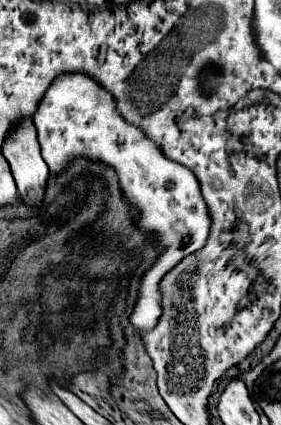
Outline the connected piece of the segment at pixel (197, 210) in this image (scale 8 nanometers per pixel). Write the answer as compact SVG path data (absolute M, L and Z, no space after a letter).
M64 72L56 76L42 96L32 122L38 130L38 140L44 152L42 158L52 174L62 172L76 154L110 164L120 176L124 196L140 212L140 228L158 236L162 246L160 256L142 278L140 298L130 316L134 328L154 328L162 314L162 294L158 290L162 276L166 276L170 268L176 268L180 260L204 248L210 234L212 220L196 176L186 166L168 160L160 146L146 138L138 126L128 124L116 108L116 98L84 72Z

